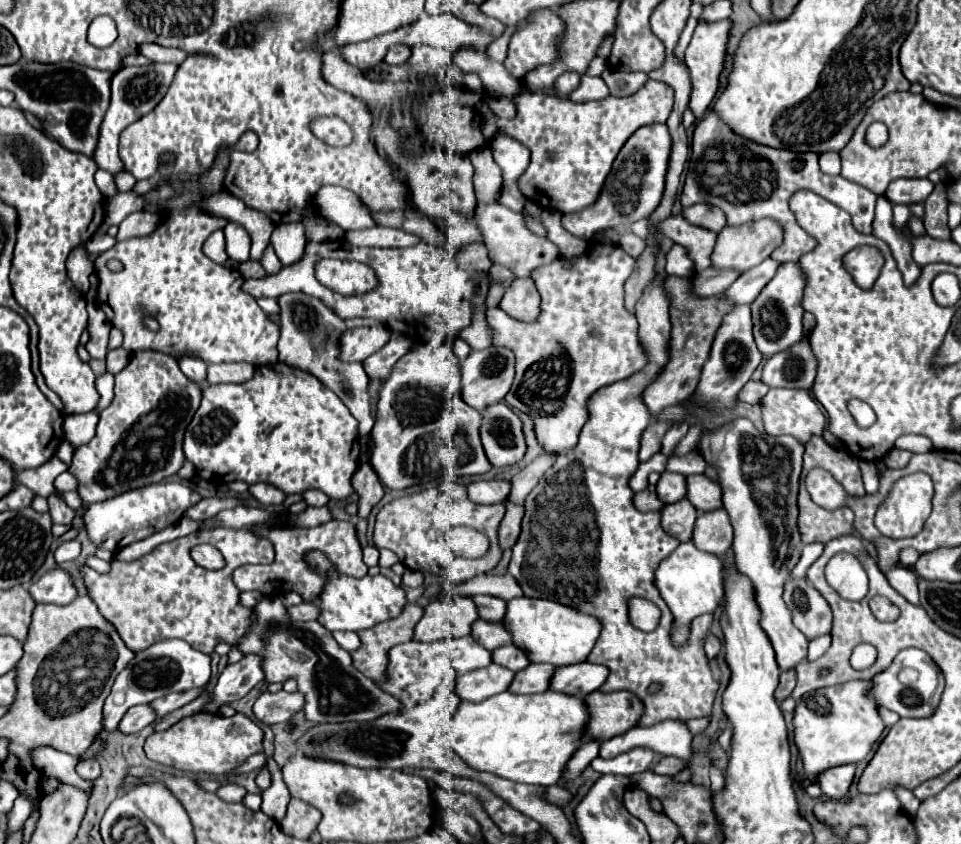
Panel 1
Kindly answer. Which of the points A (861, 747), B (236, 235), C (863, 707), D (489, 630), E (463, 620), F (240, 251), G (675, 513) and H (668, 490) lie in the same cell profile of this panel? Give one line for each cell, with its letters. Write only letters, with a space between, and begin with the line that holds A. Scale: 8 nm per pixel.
A C
B F
D
E
G
H

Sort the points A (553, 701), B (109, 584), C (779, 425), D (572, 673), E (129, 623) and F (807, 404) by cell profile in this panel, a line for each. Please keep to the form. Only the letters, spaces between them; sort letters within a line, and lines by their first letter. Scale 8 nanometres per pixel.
A
B E
C F
D

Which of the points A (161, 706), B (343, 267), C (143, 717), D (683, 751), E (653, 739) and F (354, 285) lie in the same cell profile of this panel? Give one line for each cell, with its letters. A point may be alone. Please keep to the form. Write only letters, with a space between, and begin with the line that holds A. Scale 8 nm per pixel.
A
B F
C
D E

